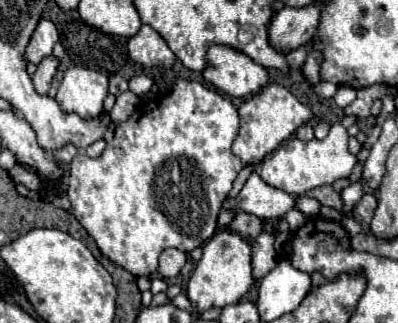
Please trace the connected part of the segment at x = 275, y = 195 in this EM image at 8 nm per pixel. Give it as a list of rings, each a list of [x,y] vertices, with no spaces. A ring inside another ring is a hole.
[[[253,173],[237,197],[227,197],[223,201],[225,211],[235,209],[235,205],[237,211],[253,213],[261,219],[277,219],[295,207],[295,197],[281,189],[269,187],[257,173]]]

